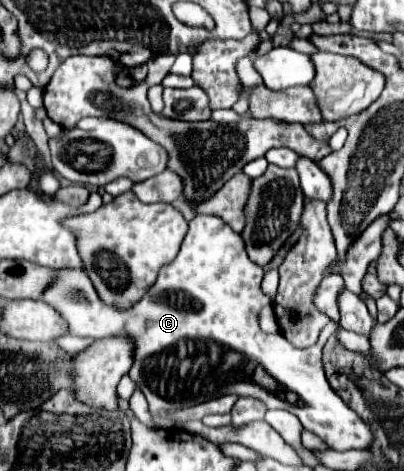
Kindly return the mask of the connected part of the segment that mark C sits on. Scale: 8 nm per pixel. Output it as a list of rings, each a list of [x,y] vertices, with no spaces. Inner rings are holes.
[[[196,216],[190,222],[190,230],[180,246],[178,256],[174,262],[166,264],[162,272],[158,272],[158,280],[148,288],[142,300],[126,310],[118,306],[108,306],[102,302],[98,292],[94,290],[90,278],[82,268],[72,270],[56,270],[58,280],[46,288],[42,300],[50,304],[60,316],[64,316],[68,324],[68,332],[80,338],[108,338],[108,336],[126,336],[134,344],[134,364],[130,368],[130,378],[138,384],[142,394],[146,396],[150,410],[180,410],[194,404],[202,404],[216,396],[236,394],[246,398],[256,398],[266,404],[266,408],[282,408],[298,416],[302,426],[316,436],[320,436],[330,448],[334,450],[352,450],[352,448],[368,448],[372,444],[372,430],[362,422],[340,396],[330,388],[324,368],[322,368],[322,346],[332,334],[336,333],[340,325],[331,321],[321,331],[318,342],[308,348],[292,346],[280,334],[266,334],[258,324],[258,312],[272,304],[272,298],[262,292],[262,276],[264,270],[258,268],[248,256],[246,246],[242,244],[242,236],[238,236],[230,226],[224,224],[218,216]],[[254,364],[260,364],[276,382],[280,384],[280,396],[266,392],[260,384],[250,380]]]

